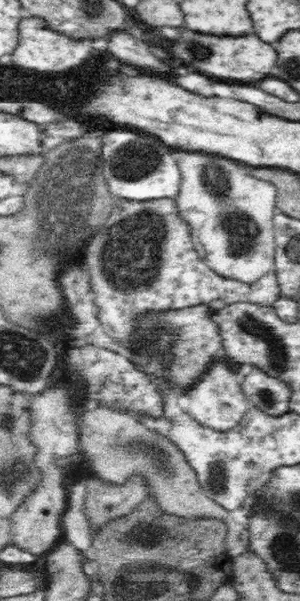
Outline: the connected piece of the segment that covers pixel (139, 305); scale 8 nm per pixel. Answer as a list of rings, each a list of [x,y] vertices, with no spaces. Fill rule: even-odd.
[[[116,197],[112,215],[109,215],[104,227],[100,227],[100,231],[86,245],[86,263],[92,277],[95,304],[98,305],[97,316],[105,332],[122,345],[128,343],[130,339],[132,319],[136,313],[162,311],[162,309],[179,310],[207,305],[210,301],[216,300],[224,302],[226,306],[248,303],[273,308],[280,298],[284,298],[274,268],[252,283],[237,282],[205,269],[192,243],[188,225],[180,221],[175,198],[138,202]]]

